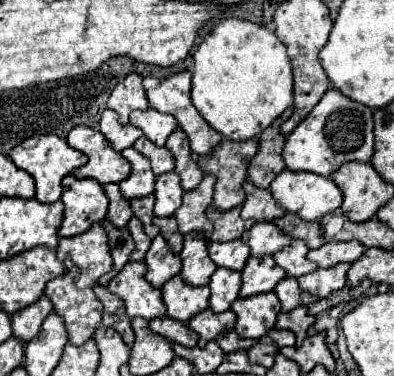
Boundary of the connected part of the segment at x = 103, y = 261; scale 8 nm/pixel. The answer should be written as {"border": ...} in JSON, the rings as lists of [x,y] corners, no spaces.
{"border":[[[101,223],[93,225],[89,231],[77,237],[61,237],[57,245],[57,257],[65,263],[65,275],[53,279],[45,287],[45,295],[51,299],[55,311],[65,319],[65,327],[69,331],[69,343],[83,345],[87,339],[93,337],[101,323],[103,305],[93,293],[99,277],[113,269],[113,259],[107,243],[107,233]]]}

